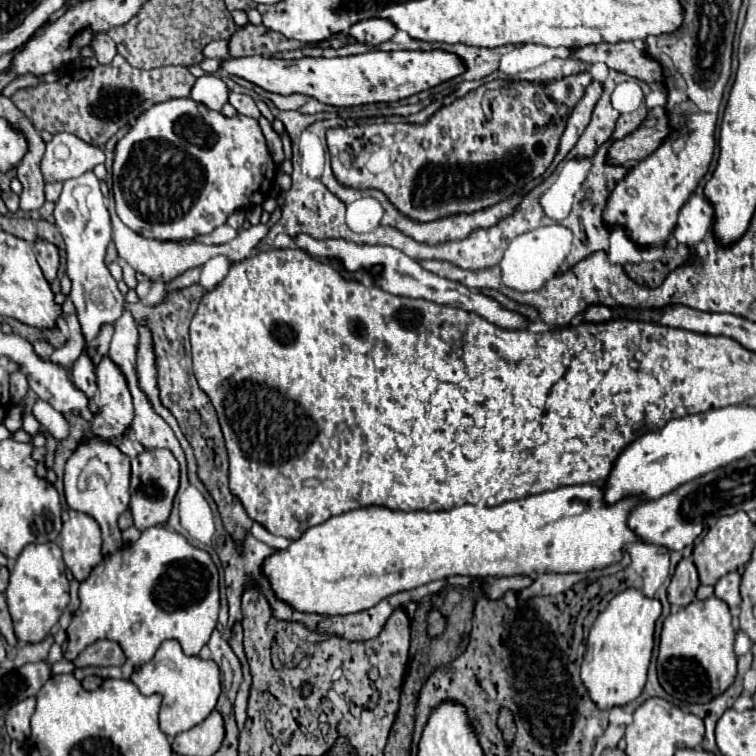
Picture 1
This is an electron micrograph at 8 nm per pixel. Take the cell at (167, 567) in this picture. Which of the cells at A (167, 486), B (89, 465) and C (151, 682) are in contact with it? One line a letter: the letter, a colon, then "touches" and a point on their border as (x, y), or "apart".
A: touches (153, 525)
B: touches (115, 550)
C: touches (157, 650)

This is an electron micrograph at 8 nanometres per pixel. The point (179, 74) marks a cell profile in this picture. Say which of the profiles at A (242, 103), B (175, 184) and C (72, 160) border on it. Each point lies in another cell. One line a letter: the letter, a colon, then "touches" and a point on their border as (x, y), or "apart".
A: apart
B: touches (158, 103)
C: touches (79, 137)

